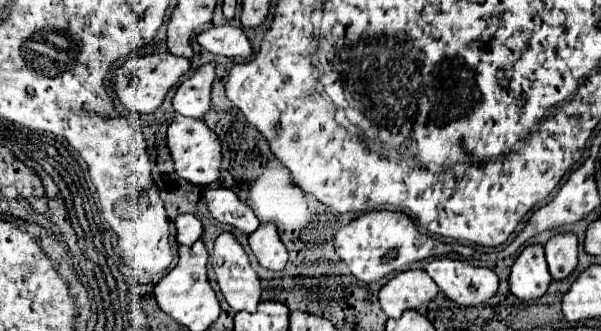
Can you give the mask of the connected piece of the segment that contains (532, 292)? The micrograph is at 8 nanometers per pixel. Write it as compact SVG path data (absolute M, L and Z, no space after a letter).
M534 243L524 247L524 251L514 259L510 271L510 291L520 301L532 301L546 293L552 277L544 259L544 247Z

